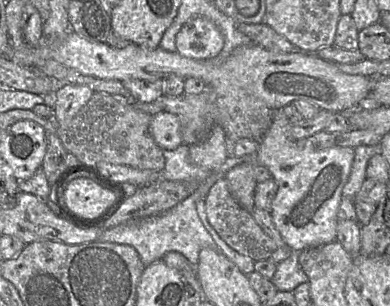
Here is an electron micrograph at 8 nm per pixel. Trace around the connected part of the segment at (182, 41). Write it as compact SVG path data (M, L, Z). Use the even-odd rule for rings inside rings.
M196 16L188 20L176 35L177 52L186 58L209 61L224 47L224 37L207 18Z

